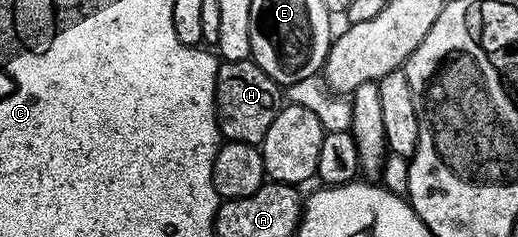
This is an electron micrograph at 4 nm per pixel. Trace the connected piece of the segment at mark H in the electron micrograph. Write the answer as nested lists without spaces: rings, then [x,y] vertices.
[[[221,61],[216,77],[216,123],[221,139],[259,146],[282,108],[282,87],[257,62]]]

